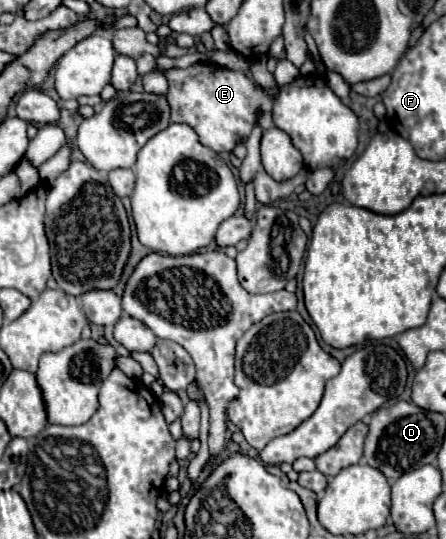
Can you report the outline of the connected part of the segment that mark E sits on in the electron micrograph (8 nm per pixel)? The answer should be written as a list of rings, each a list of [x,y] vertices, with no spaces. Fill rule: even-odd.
[[[196,62],[186,70],[168,70],[166,72],[170,90],[166,94],[168,104],[170,104],[170,118],[172,122],[184,122],[188,124],[196,134],[198,140],[212,148],[214,152],[230,152],[238,142],[246,142],[246,138],[250,136],[252,128],[254,128],[254,120],[258,116],[258,112],[270,112],[272,110],[272,100],[270,96],[254,82],[254,78],[250,78],[244,72],[236,72],[236,70],[228,70],[216,64],[208,64],[208,62]]]

